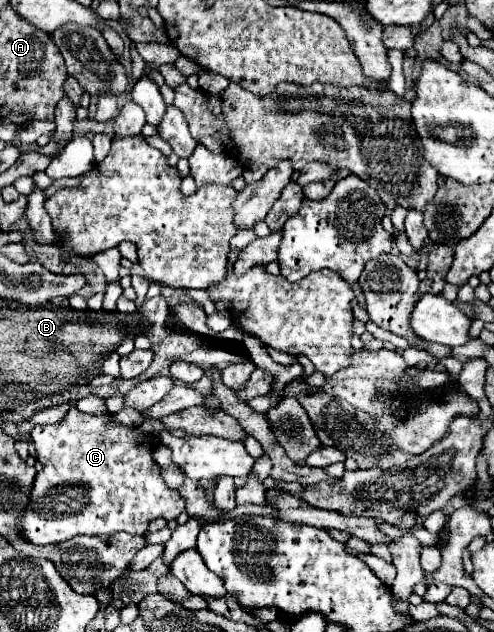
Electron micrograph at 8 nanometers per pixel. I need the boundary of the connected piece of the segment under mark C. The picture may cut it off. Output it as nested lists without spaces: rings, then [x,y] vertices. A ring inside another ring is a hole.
[[[70,409],[56,425],[34,427],[32,441],[38,449],[38,461],[44,469],[34,477],[32,495],[28,507],[18,523],[18,535],[34,545],[56,545],[76,535],[110,535],[126,531],[132,535],[144,535],[150,521],[162,517],[166,521],[176,519],[184,511],[184,499],[176,495],[160,479],[156,463],[152,463],[152,447],[156,445],[150,433],[140,433],[134,427],[110,423],[112,415],[88,415]]]

